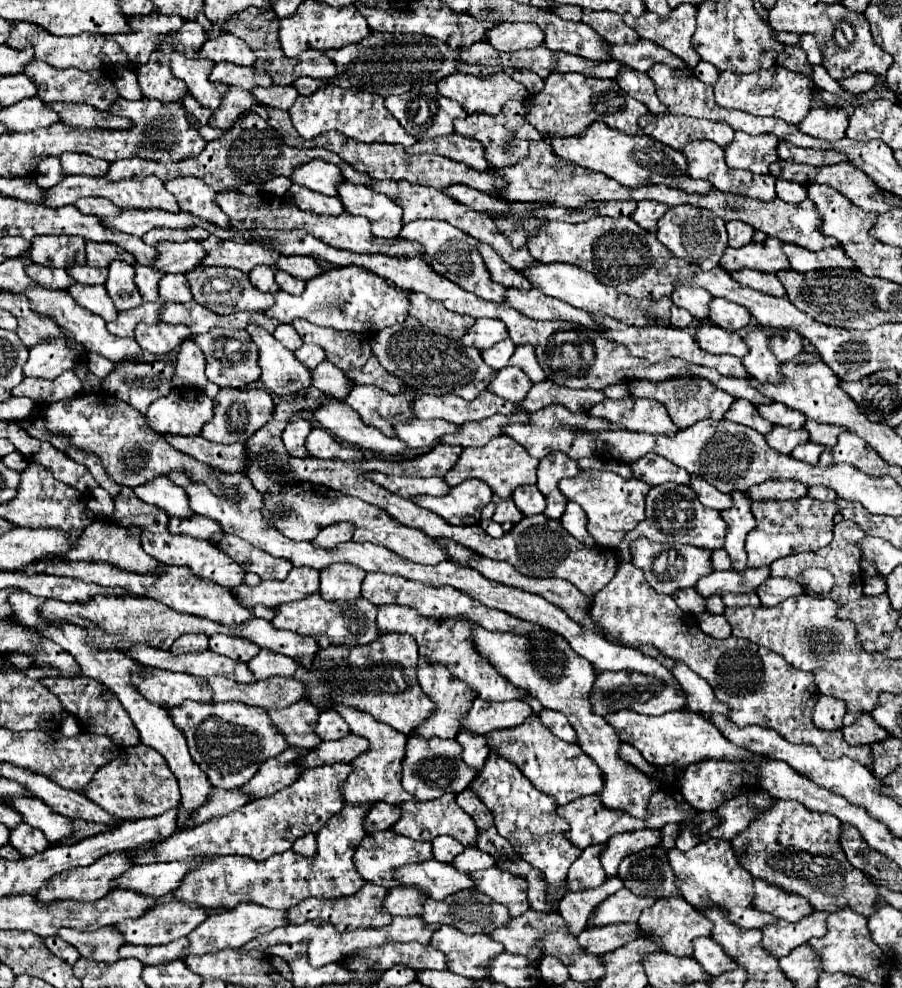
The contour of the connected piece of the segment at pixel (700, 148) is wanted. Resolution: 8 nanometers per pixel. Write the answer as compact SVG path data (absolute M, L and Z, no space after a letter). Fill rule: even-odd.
M694 140L690 144L686 144L684 148L684 156L688 160L688 170L686 174L690 178L702 178L702 180L708 180L716 190L720 192L730 192L730 194L740 194L740 196L750 196L750 198L756 198L756 200L774 200L776 198L776 190L774 190L774 182L776 178L766 174L766 176L760 176L760 174L754 174L750 170L732 170L726 166L726 156L724 156L724 150L714 144L714 142L708 142L708 140Z

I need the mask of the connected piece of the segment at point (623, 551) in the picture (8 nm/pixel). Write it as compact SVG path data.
M660 484L654 486L646 496L646 520L640 522L618 546L620 560L630 562L630 542L634 538L648 538L652 542L670 542L670 544L692 544L708 550L718 550L724 546L726 522L722 520L718 510L706 508L698 502L694 490L690 486L680 484Z

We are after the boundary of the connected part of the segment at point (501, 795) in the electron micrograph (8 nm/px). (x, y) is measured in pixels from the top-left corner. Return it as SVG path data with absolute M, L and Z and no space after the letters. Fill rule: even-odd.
M490 752L482 772L472 780L470 788L492 812L498 834L510 840L522 860L546 874L550 892L564 884L570 864L580 856L580 848L574 848L566 840L566 822L556 814L556 800L544 792L538 792L516 764L502 760L502 756L494 756L494 752Z

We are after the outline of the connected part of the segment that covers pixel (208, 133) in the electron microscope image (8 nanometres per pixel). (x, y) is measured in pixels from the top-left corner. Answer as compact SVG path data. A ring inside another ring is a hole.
M188 114L188 118L190 118L190 122L192 122L192 126L196 126L198 128L198 132L200 132L200 136L204 138L204 140L218 140L220 136L224 136L224 132L226 130L222 130L222 128L214 128L214 126L200 126L194 118L192 118L192 114Z

